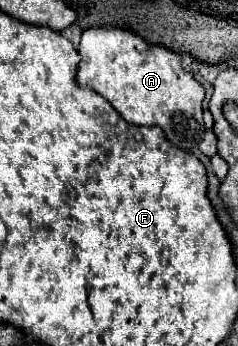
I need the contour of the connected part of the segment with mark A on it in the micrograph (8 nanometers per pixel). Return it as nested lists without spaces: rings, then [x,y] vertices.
[[[88,28],[82,32],[82,40],[78,46],[80,52],[80,66],[78,66],[78,84],[88,86],[102,94],[114,110],[128,120],[128,124],[136,126],[160,126],[170,142],[178,148],[192,150],[204,136],[204,120],[202,120],[202,102],[204,102],[204,88],[194,78],[190,70],[184,70],[182,56],[158,46],[150,44],[138,34],[124,30],[124,28]]]

